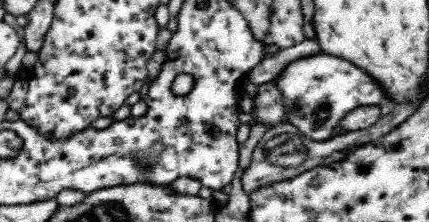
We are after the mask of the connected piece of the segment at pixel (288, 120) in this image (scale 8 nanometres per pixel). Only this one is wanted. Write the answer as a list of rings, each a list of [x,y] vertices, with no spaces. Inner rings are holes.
[[[321,53],[295,59],[272,79],[283,98],[286,112],[283,123],[296,127],[315,141],[329,139],[339,132],[339,121],[356,107],[386,101],[382,89],[364,71],[345,59]]]

